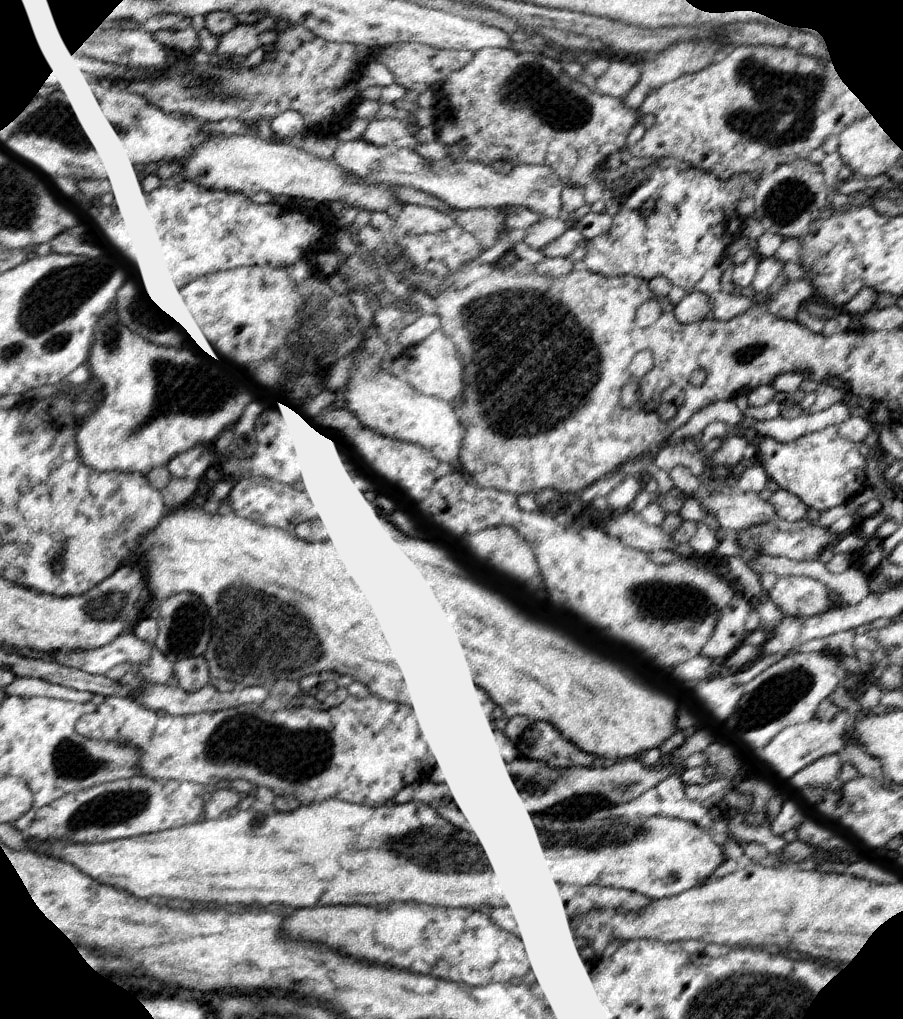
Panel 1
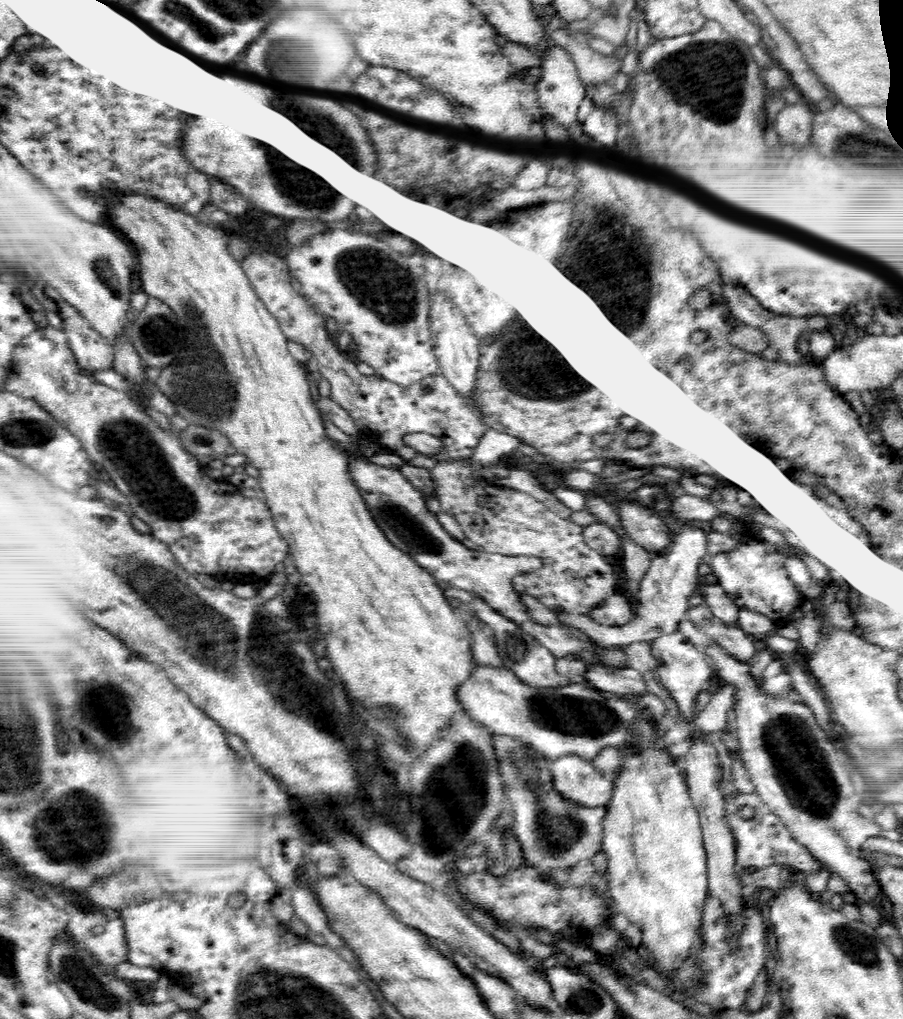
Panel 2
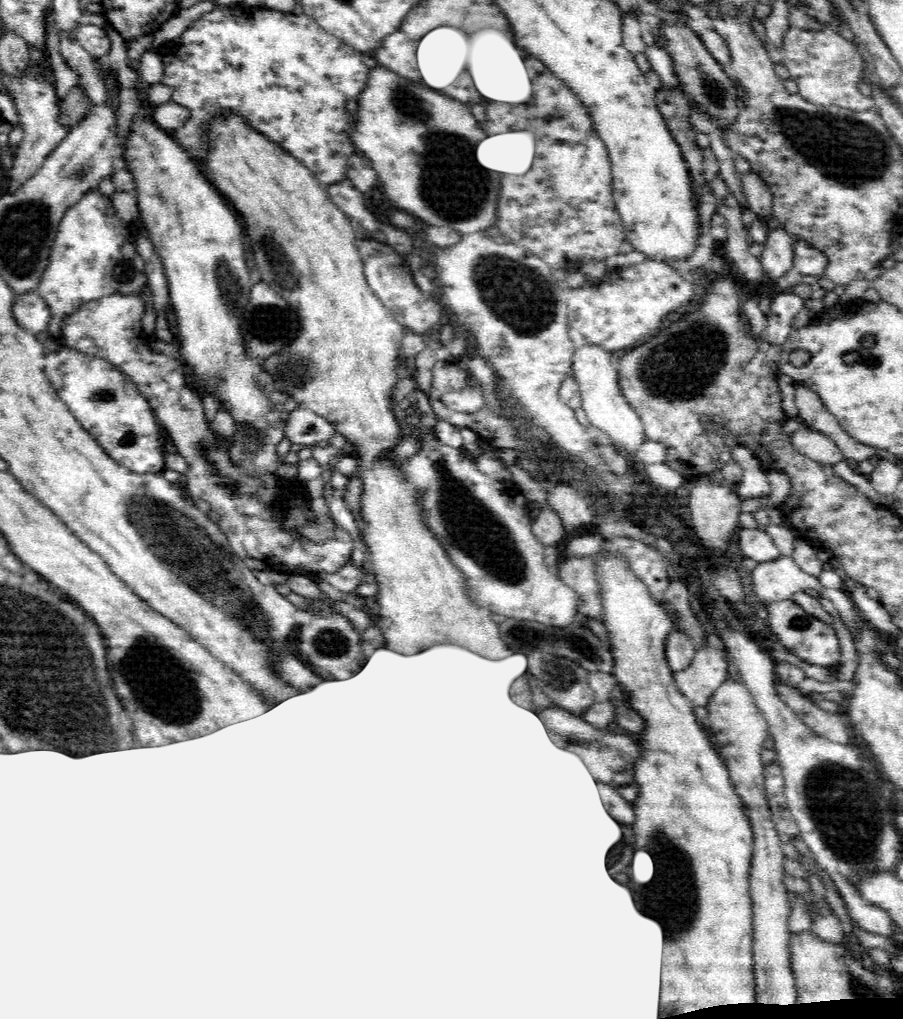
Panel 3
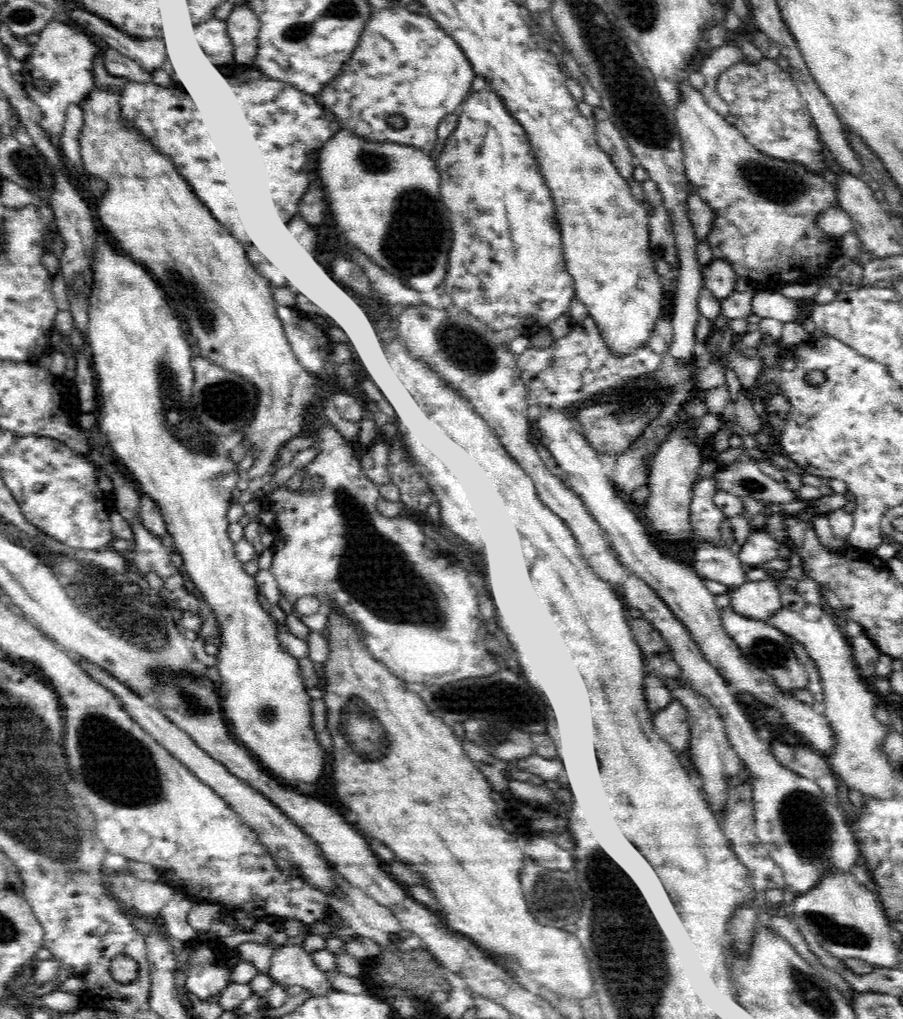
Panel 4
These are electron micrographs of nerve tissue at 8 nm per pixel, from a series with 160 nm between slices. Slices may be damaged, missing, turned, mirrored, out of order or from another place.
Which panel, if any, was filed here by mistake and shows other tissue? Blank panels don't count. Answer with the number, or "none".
none

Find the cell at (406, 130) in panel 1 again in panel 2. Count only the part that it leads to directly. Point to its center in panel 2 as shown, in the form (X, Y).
(594, 69)

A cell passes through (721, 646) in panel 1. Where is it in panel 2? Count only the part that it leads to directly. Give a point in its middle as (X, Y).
(619, 610)

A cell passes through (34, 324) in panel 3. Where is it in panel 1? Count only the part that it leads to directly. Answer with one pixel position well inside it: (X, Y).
(6, 801)

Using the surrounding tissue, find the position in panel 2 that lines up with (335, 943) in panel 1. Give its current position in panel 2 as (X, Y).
(83, 654)

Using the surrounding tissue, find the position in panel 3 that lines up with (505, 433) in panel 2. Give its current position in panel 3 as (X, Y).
(620, 439)

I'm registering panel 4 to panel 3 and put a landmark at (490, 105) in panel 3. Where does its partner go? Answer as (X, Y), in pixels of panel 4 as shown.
(444, 143)

